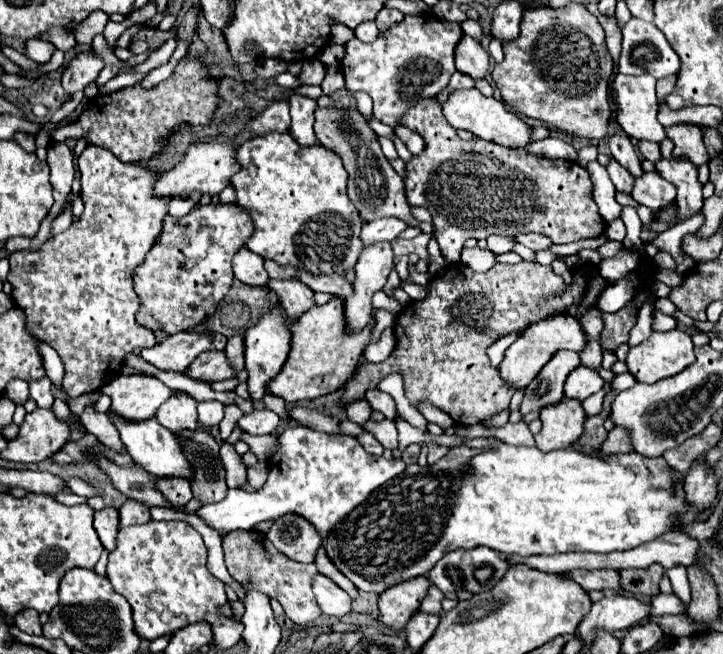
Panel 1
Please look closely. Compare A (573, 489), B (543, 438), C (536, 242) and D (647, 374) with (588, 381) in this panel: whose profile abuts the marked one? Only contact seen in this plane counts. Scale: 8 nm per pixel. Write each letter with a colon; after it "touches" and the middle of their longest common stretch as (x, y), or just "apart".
A: apart
B: touches (572, 398)
C: apart
D: apart

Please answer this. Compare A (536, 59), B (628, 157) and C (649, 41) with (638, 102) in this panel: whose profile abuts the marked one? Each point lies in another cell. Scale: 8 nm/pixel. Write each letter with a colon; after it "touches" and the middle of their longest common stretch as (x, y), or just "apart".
A: touches (609, 85)
B: touches (626, 133)
C: touches (638, 74)

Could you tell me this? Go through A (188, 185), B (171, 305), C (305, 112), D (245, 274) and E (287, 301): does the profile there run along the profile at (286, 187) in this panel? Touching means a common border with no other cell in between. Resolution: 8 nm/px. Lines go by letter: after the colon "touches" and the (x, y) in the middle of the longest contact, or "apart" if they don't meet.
A: touches (235, 162)
B: touches (250, 221)
C: touches (298, 143)
D: touches (254, 252)
E: touches (306, 285)

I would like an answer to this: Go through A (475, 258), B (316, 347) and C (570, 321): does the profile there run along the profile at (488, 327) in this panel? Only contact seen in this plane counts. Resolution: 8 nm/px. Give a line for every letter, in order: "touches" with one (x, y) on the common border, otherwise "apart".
A: touches (476, 270)
B: touches (351, 377)
C: touches (551, 315)

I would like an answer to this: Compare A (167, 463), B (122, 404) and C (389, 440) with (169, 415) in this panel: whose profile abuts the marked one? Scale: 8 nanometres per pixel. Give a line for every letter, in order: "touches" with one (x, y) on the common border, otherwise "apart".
A: touches (164, 428)
B: touches (163, 403)
C: apart

